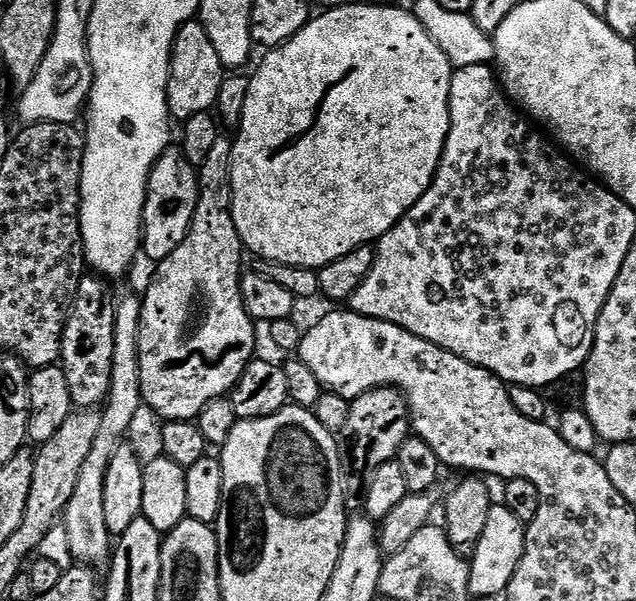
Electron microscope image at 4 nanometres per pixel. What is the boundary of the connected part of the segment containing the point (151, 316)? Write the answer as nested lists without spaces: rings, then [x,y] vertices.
[[[218,136],[214,146],[208,151],[208,159],[204,159],[204,163],[197,170],[198,174],[198,202],[196,203],[196,215],[192,215],[192,223],[188,235],[184,239],[184,243],[180,243],[180,247],[176,247],[176,251],[172,251],[172,255],[168,255],[168,259],[157,262],[154,278],[150,281],[146,293],[142,297],[142,314],[140,315],[140,387],[142,388],[142,399],[147,406],[150,405],[156,412],[166,421],[194,421],[200,411],[204,411],[204,407],[208,407],[208,403],[212,403],[216,399],[226,397],[238,385],[240,375],[244,375],[244,371],[248,367],[250,361],[255,360],[254,344],[258,341],[258,333],[256,330],[256,322],[248,315],[248,311],[242,305],[242,299],[238,296],[238,283],[242,280],[244,266],[242,266],[242,253],[244,254],[244,246],[242,240],[238,237],[236,231],[236,223],[232,219],[232,211],[230,210],[230,147],[231,142],[225,141],[225,136]]]

